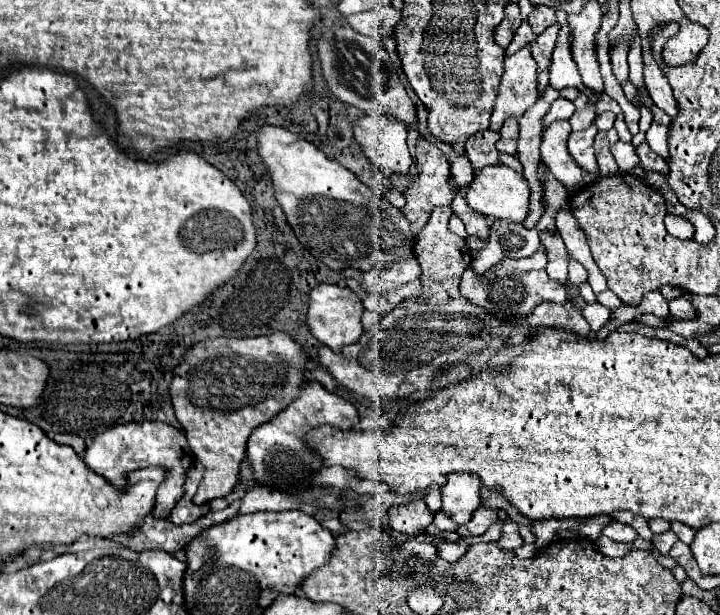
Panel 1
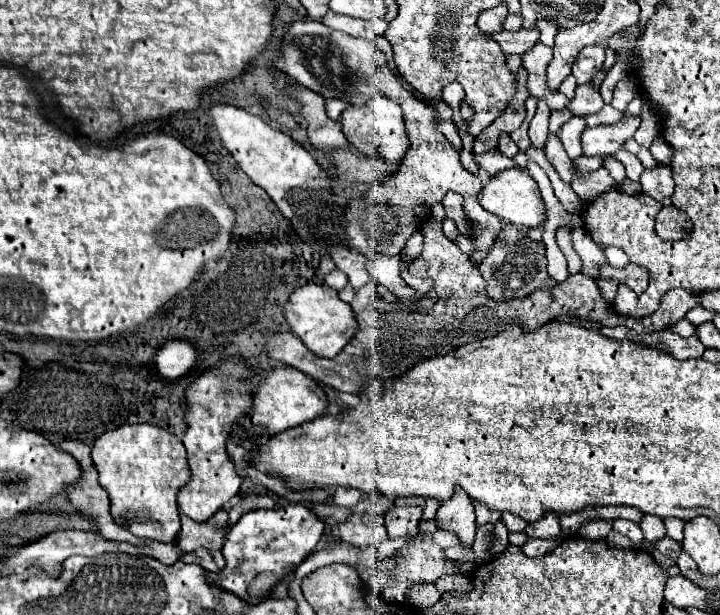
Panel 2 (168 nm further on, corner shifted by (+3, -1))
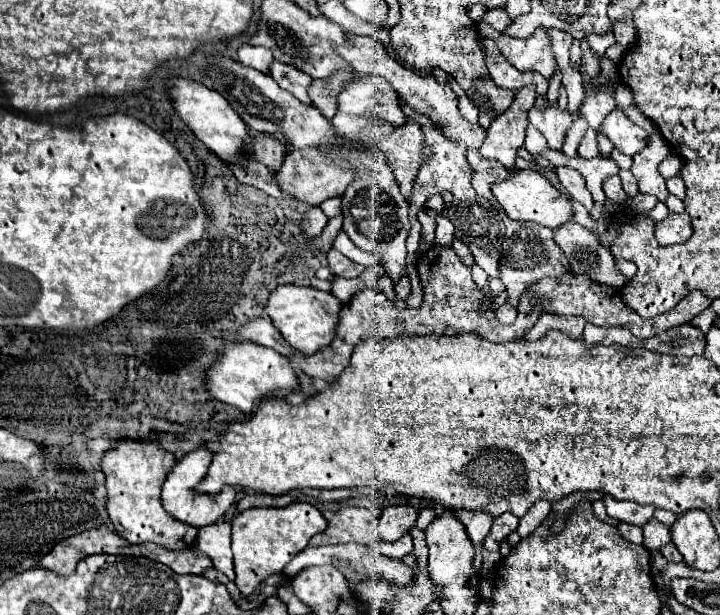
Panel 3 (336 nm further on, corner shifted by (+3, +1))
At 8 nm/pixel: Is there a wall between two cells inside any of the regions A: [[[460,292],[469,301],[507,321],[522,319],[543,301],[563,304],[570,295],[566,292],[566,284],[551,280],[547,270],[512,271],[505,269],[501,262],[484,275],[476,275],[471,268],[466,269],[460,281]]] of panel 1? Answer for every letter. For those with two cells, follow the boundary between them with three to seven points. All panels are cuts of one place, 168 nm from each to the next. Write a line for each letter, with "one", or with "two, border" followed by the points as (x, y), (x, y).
A: one

